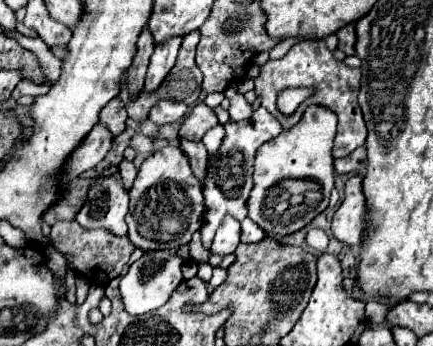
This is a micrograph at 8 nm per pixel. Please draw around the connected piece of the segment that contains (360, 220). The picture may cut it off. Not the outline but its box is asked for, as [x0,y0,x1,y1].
[332,175,368,245]

